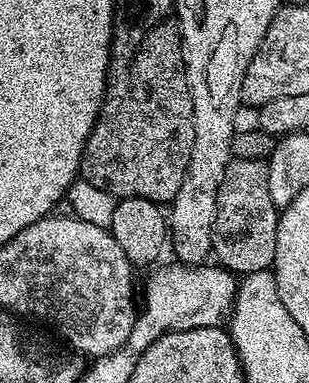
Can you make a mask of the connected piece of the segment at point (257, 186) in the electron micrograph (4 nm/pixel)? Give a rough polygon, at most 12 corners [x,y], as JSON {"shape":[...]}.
{"shape":[[232,157],[211,249],[236,276],[270,271],[280,211],[264,160]]}

